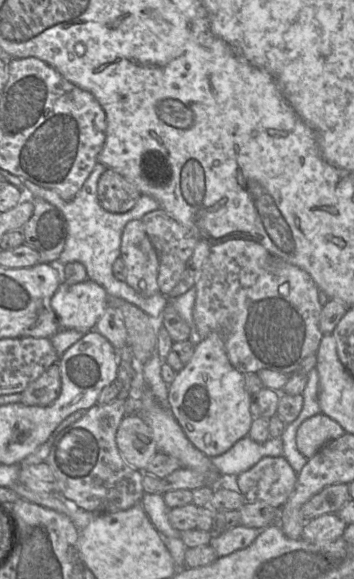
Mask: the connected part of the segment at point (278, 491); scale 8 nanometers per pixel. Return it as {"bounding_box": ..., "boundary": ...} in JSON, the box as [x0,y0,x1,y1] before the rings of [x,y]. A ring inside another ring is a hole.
{"bounding_box":[232,456,297,507],"boundary":[[[267,456],[233,478],[232,485],[247,502],[263,501],[282,507],[293,493],[296,480],[297,474],[283,456]]]}

